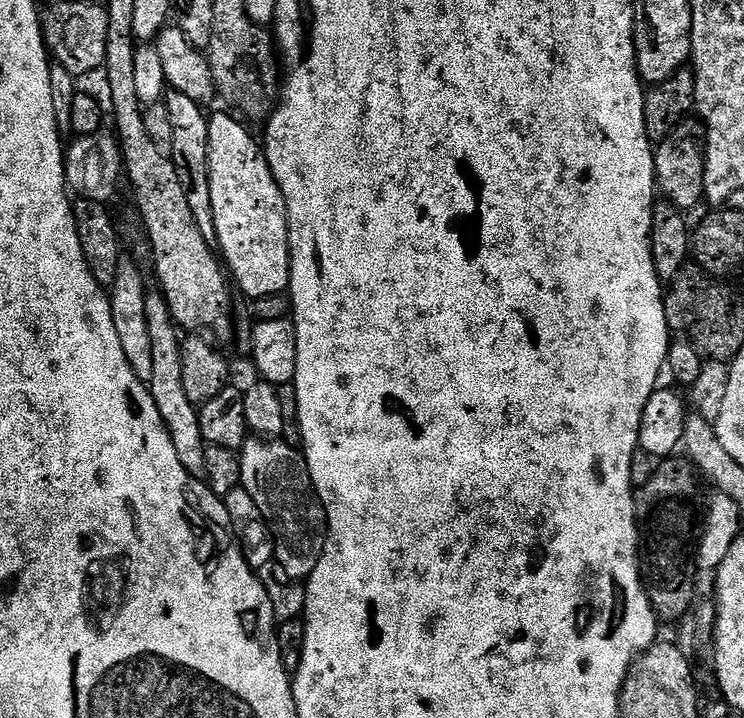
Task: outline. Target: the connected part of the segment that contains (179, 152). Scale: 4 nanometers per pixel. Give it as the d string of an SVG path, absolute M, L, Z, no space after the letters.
M175 90L169 91L166 96L167 102L168 112L172 115L172 148L170 144L170 152L177 165L185 168L190 208L194 211L195 221L198 222L199 228L203 230L203 236L210 242L217 237L218 233L213 218L213 202L210 195L208 158L209 117L206 115L206 112L204 116L203 110L205 109L194 98L188 97L186 93Z

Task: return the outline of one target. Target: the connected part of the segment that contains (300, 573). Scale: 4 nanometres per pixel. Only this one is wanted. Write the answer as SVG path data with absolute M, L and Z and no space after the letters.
M249 438L244 441L244 447L242 451L239 453L240 457L240 483L245 488L248 488L250 495L254 498L254 502L257 503L258 510L261 511L261 514L267 518L274 525L274 535L275 539L278 541L278 562L280 560L280 564L284 567L284 572L289 581L292 582L304 582L307 581L308 577L312 575L312 571L318 566L318 562L322 558L322 554L324 553L324 547L326 546L326 542L328 541L328 519L326 518L326 514L324 513L324 507L322 506L322 502L318 498L318 494L316 493L316 487L314 486L314 482L310 478L310 470L308 469L308 463L306 462L306 458L304 457L303 451L299 447L296 448L292 444L287 444L286 439L284 438Z

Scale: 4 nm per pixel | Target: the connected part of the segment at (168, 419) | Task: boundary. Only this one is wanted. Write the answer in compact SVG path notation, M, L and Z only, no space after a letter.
M155 291L147 293L146 302L146 317L149 322L154 358L153 378L150 381L152 396L171 434L179 460L189 473L201 477L206 466L205 450L208 444L201 432L199 409L189 400L186 390L183 389L182 350L180 349L182 336L176 321L172 319L168 304L164 301L163 291Z

